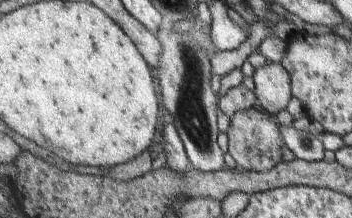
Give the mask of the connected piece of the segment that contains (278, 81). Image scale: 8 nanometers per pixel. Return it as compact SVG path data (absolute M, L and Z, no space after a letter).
M271 63L254 69L254 95L258 106L274 116L292 101L291 75L281 63Z

